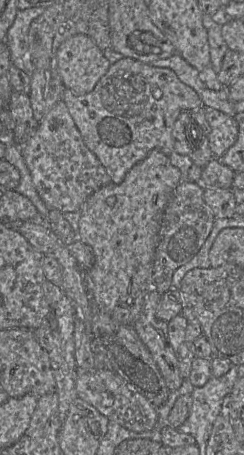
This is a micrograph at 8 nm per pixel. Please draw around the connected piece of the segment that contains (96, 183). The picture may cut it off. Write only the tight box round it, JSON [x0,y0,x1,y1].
[21,102,112,213]

